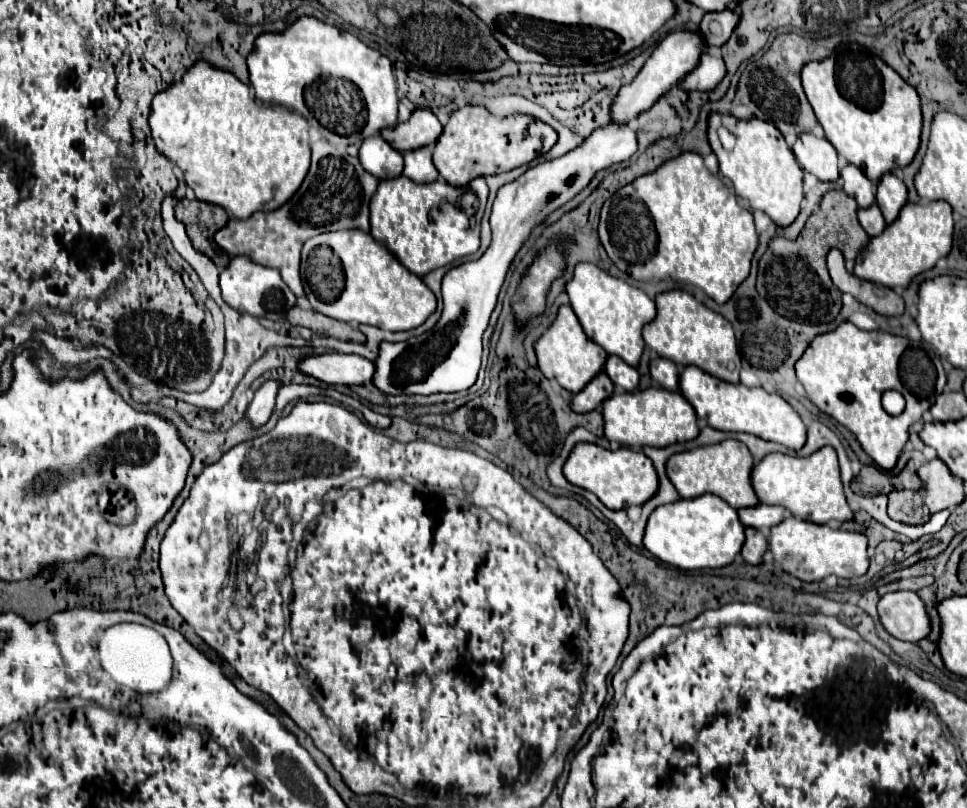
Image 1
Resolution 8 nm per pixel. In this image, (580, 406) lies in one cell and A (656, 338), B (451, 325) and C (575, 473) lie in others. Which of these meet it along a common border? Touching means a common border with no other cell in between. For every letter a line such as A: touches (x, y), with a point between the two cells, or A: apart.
A: apart
B: apart
C: apart

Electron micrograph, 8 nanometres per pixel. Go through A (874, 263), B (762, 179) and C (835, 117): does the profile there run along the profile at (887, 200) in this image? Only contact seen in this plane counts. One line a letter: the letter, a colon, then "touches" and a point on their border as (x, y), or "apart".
A: touches (898, 215)
B: apart
C: touches (881, 176)

